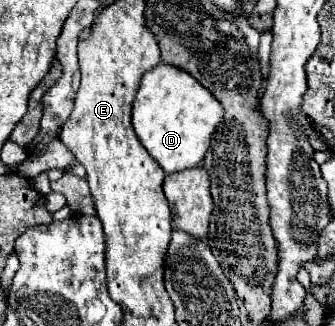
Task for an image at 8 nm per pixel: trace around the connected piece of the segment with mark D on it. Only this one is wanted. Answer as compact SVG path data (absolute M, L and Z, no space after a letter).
M160 62L156 68L146 72L140 82L140 92L136 94L132 108L132 126L148 154L166 174L174 174L196 168L204 160L204 152L208 152L208 144L222 116L222 104L200 86L196 78L176 66Z

